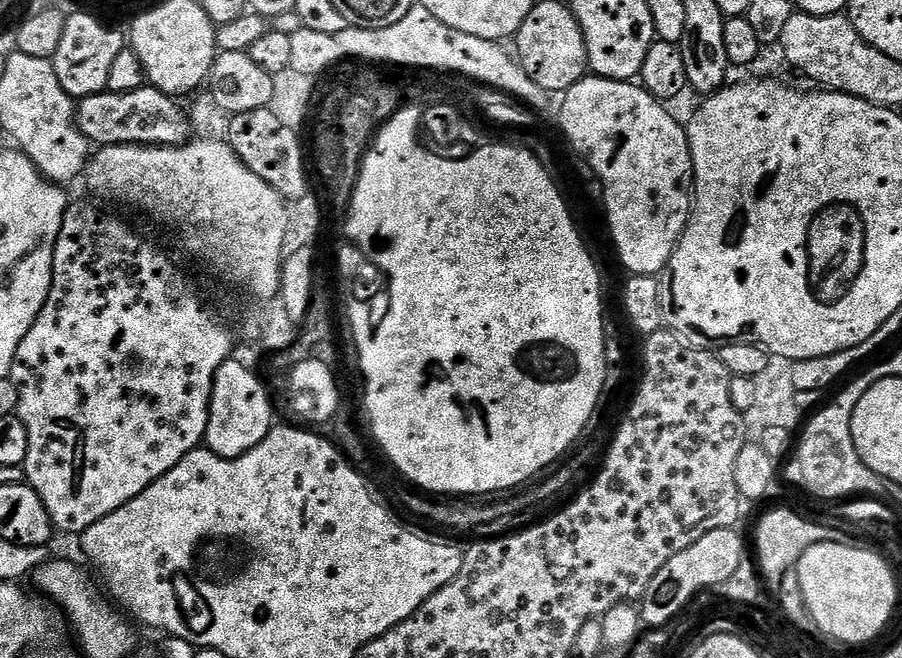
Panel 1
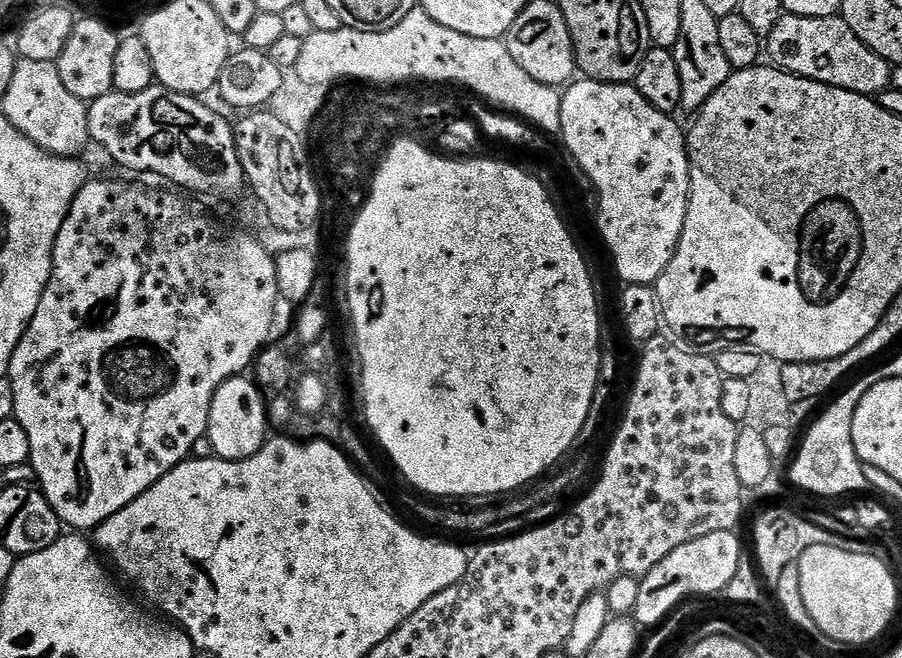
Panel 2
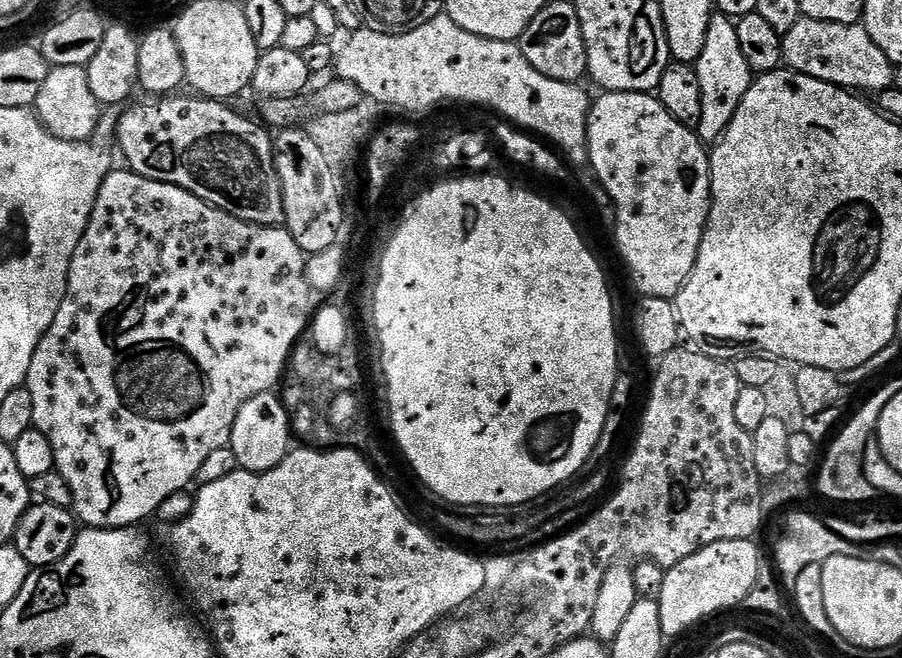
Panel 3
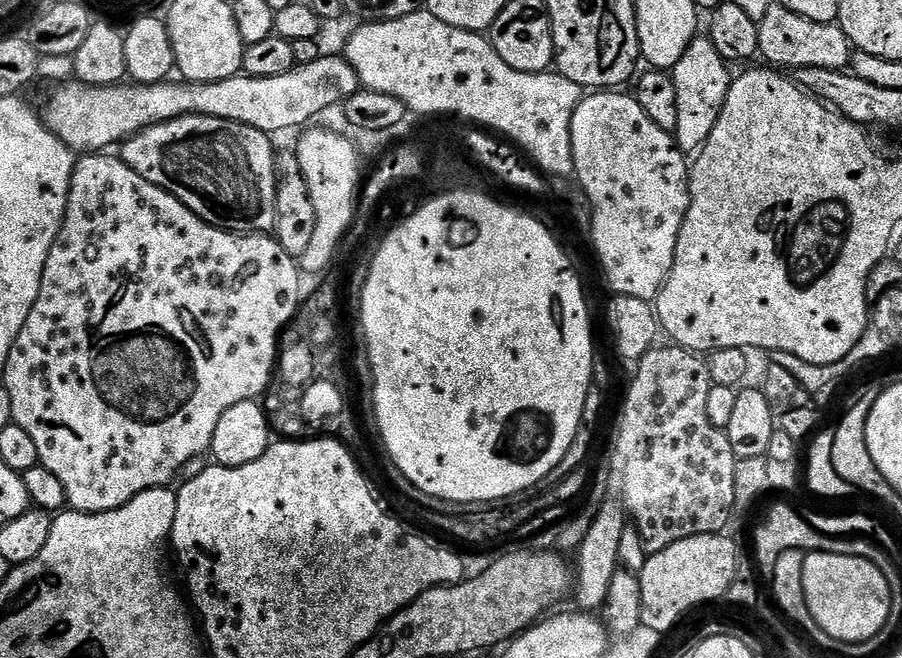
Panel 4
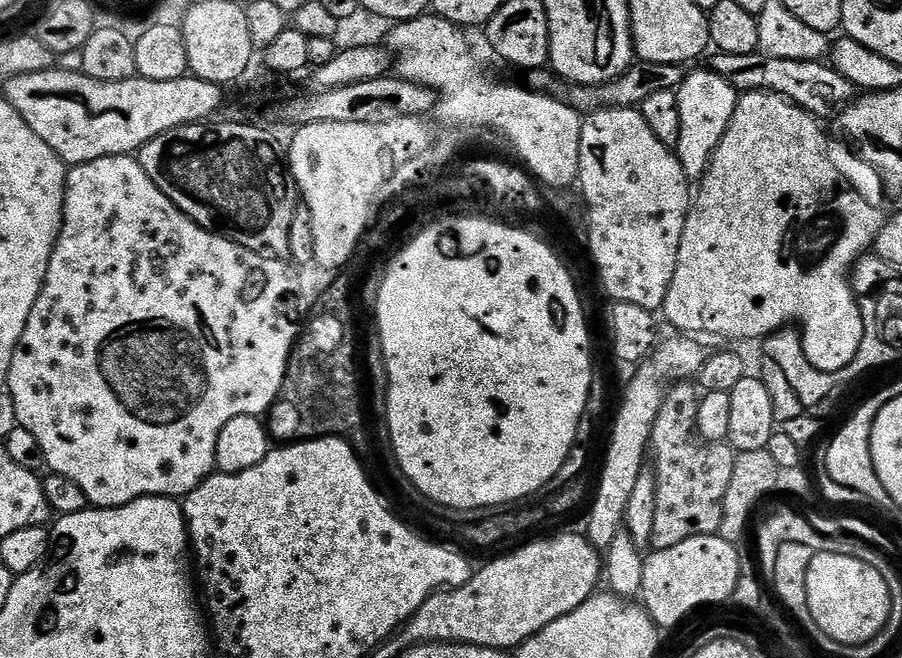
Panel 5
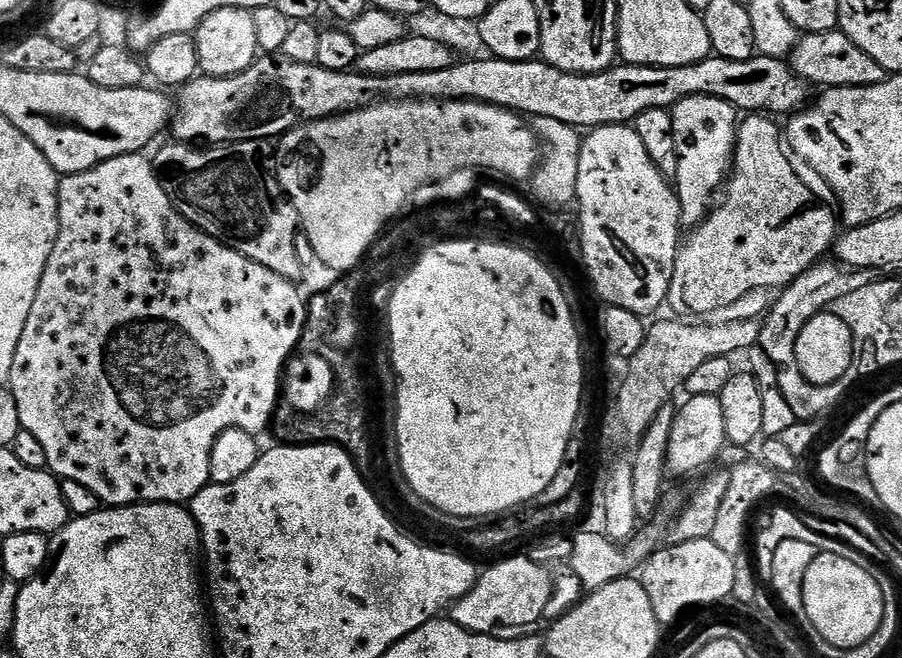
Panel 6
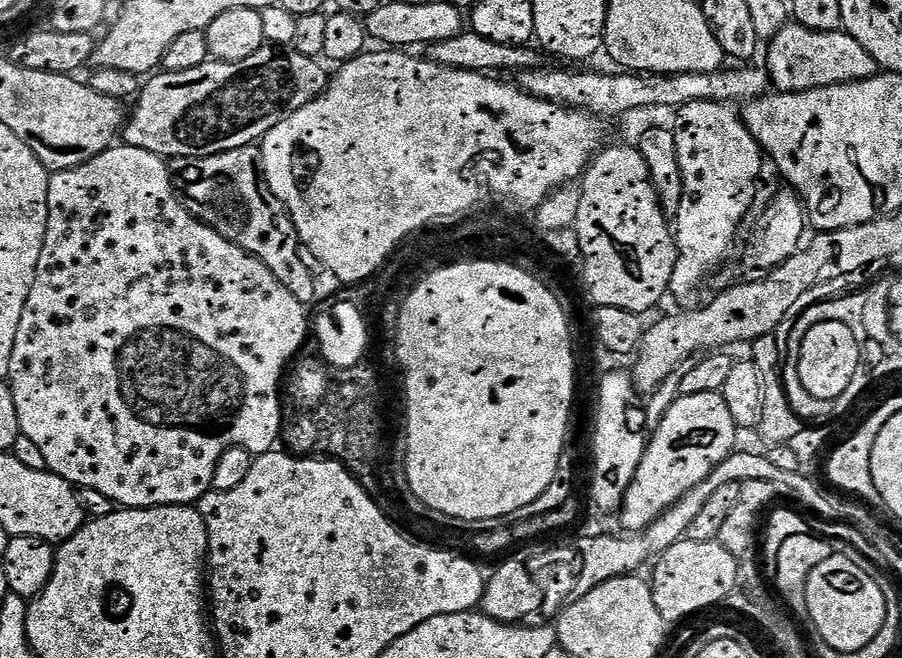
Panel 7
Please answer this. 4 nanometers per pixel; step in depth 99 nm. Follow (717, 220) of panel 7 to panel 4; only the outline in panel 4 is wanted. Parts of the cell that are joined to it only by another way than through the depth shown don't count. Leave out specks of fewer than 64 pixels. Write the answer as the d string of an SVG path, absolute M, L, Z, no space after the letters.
M697 38L692 41L692 45L688 47L688 52L684 57L670 69L670 78L674 82L674 86L680 88L678 90L678 126L674 133L677 144L702 146L710 138L720 120L720 112L723 111L724 104L727 102L728 91L732 89L734 76L733 73L728 73L728 68L730 68L729 61L724 60L718 54L718 50L710 38Z

